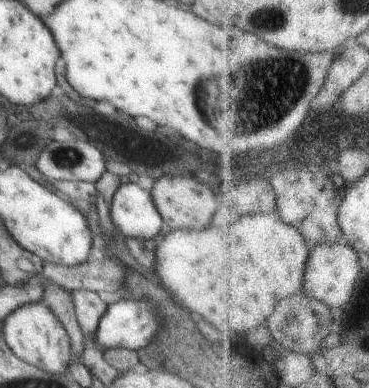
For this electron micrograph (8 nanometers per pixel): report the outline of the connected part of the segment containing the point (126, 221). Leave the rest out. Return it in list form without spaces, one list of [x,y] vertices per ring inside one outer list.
[[[136,181],[119,186],[109,207],[109,217],[125,238],[156,239],[165,231],[152,195]]]

